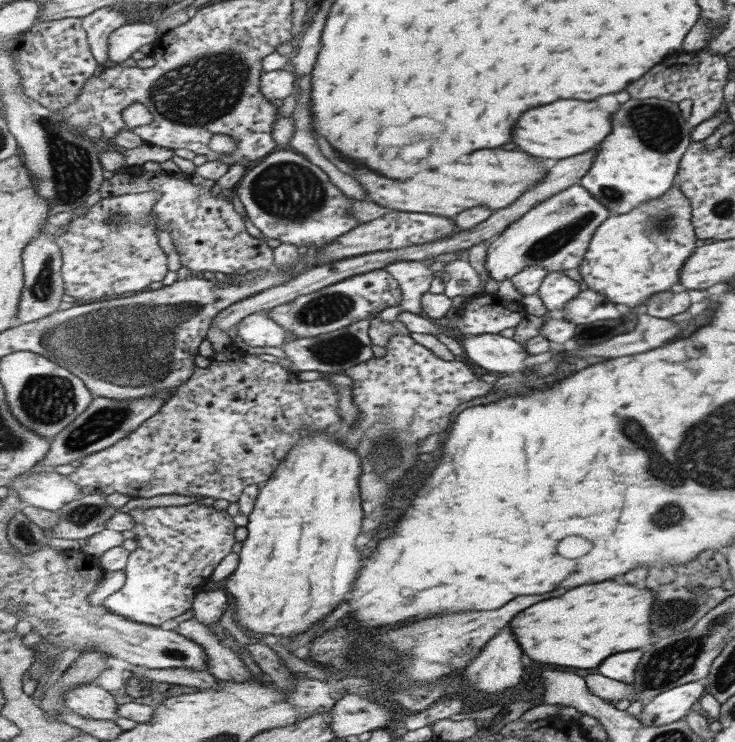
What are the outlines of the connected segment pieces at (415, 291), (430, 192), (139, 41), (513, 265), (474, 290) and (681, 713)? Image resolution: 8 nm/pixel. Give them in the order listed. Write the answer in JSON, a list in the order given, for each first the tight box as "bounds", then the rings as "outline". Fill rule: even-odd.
[{"bounds":[378,260,438,322],"outline":[[[399,260],[385,266],[385,269],[399,281],[401,292],[403,292],[403,302],[383,310],[378,317],[385,322],[392,322],[401,312],[419,314],[423,310],[421,298],[429,292],[431,282],[438,273],[431,271],[425,262],[413,260]]]},{"bounds":[355,150,547,218],"outline":[[[479,150],[479,154],[471,154],[467,164],[453,164],[451,170],[431,170],[421,176],[421,184],[415,180],[397,182],[387,180],[367,168],[355,168],[355,176],[367,188],[373,202],[387,207],[393,211],[406,213],[425,213],[456,218],[458,214],[473,208],[473,206],[489,206],[493,213],[508,208],[521,196],[535,188],[547,176],[543,164],[523,152],[523,150]]]},{"bounds":[109,22,157,64],"outline":[[[134,22],[118,28],[109,36],[109,58],[117,64],[129,60],[134,52],[157,40],[157,23]]]},{"bounds":[487,185,609,282],"outline":[[[583,185],[571,186],[565,192],[537,203],[517,222],[507,227],[488,248],[487,270],[501,282],[510,280],[527,266],[543,266],[551,273],[579,268],[590,250],[591,238],[609,218],[609,208]]]},{"bounds":[440,257,486,298],"outline":[[[466,257],[447,262],[440,274],[445,278],[444,293],[451,298],[469,298],[486,292],[483,279]]]},{"bounds":[639,681,706,726],"outline":[[[703,681],[676,686],[644,703],[639,718],[644,726],[665,726],[682,720],[690,712],[691,706],[695,706],[695,702],[699,702],[706,694],[706,690]]]}]

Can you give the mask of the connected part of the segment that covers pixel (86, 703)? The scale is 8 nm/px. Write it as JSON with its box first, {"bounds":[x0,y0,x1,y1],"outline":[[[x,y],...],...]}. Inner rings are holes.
{"bounds":[63,684,120,721],"outline":[[[81,684],[79,688],[63,695],[67,707],[89,720],[114,721],[120,717],[117,713],[120,704],[115,702],[115,693],[105,690],[99,684]]]}

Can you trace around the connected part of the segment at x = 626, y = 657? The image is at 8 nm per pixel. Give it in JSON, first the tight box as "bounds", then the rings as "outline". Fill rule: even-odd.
{"bounds":[598,650,645,688],"outline":[[[643,650],[615,654],[613,658],[607,658],[607,662],[603,662],[603,666],[599,666],[598,673],[608,676],[616,686],[634,688],[635,676],[643,655],[645,655]]]}

